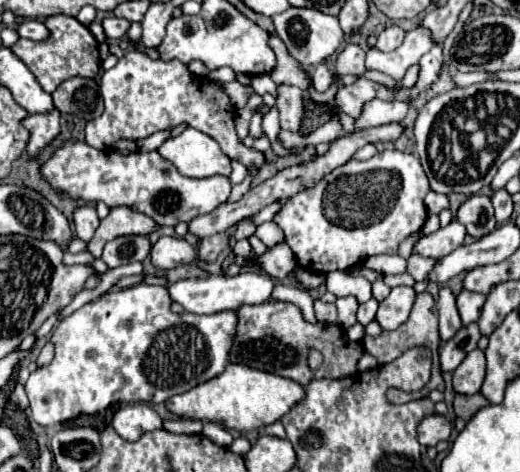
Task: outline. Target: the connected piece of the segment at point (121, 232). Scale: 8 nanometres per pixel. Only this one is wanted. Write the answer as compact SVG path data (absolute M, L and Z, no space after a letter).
M126 206L112 208L110 214L100 222L92 242L88 242L88 250L94 258L102 256L102 248L106 242L118 238L118 236L128 236L128 234L142 234L148 236L158 228L158 224L140 212L132 212Z

